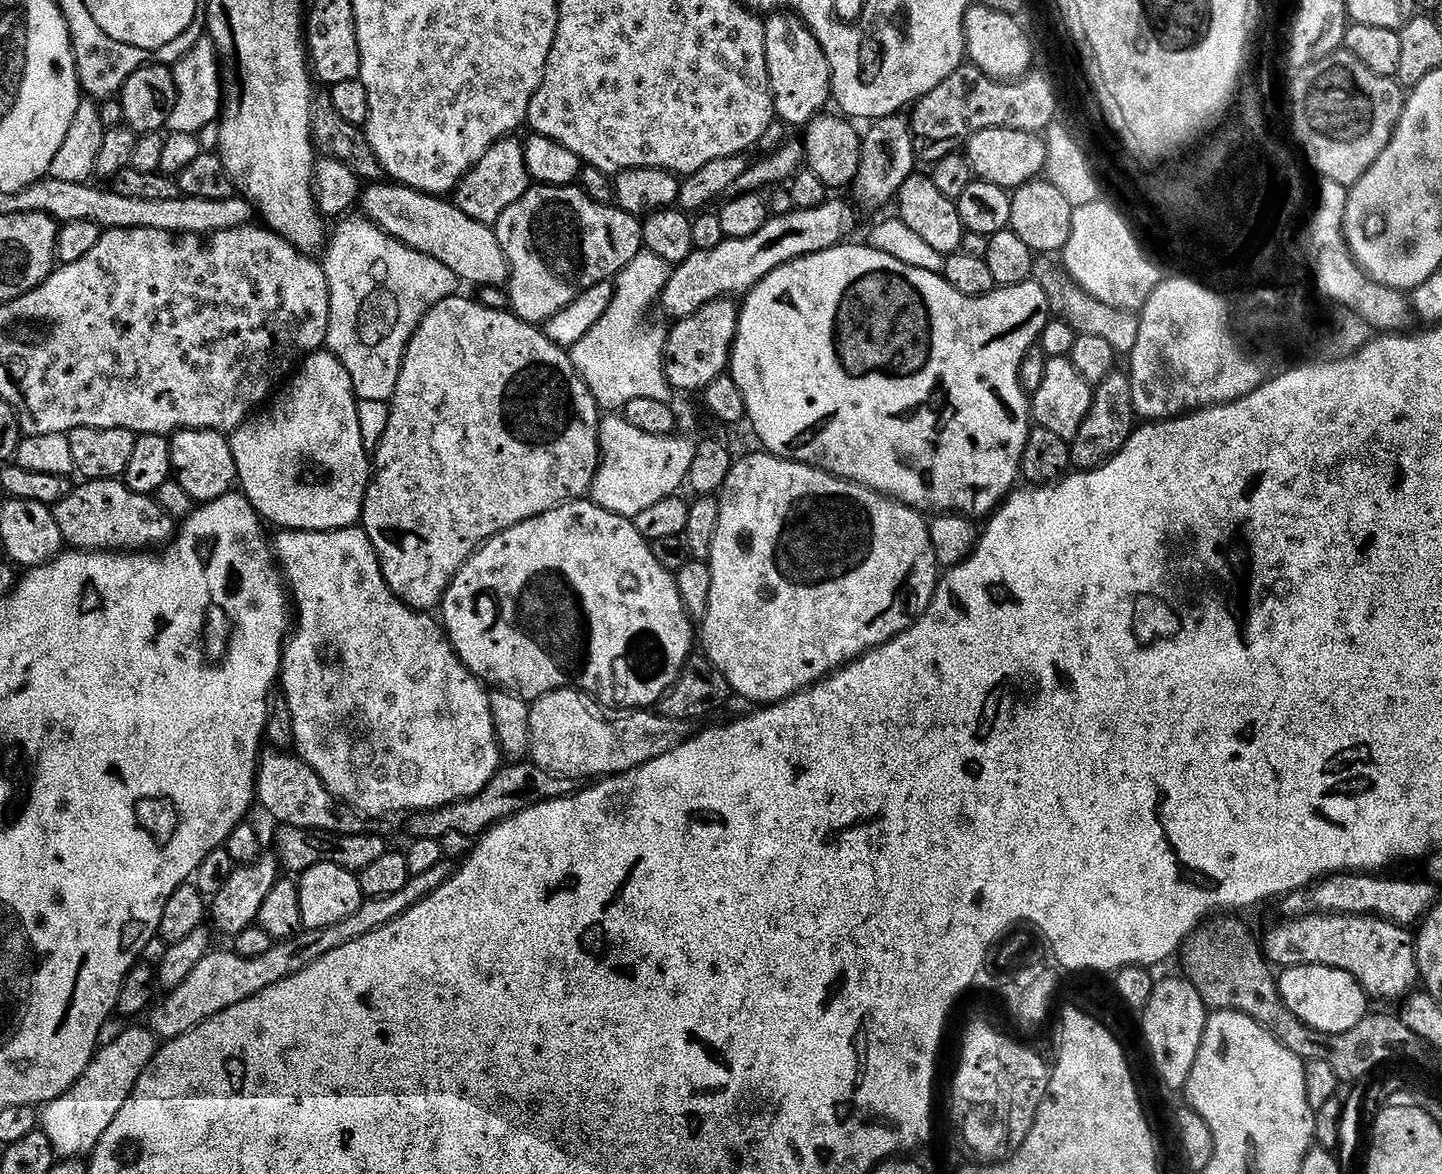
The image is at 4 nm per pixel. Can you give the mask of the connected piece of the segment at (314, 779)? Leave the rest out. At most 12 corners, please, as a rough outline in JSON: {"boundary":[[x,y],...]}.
{"boundary":[[299,755],[258,760],[255,791],[277,821],[320,820],[333,797]]}

